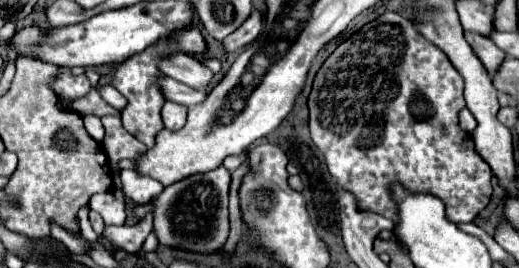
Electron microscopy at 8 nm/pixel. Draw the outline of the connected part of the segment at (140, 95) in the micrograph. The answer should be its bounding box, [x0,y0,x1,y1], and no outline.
[113,25,207,147]

